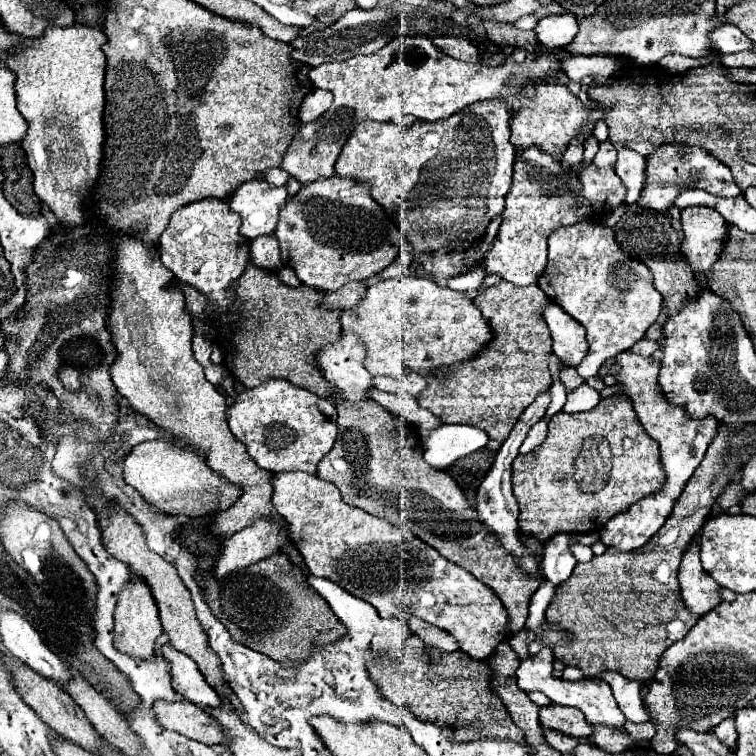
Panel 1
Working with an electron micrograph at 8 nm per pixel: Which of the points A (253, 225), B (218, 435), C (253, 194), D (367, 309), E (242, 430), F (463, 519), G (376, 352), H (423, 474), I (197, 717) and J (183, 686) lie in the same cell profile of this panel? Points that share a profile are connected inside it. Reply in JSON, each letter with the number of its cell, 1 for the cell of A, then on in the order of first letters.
{"A":1,"B":2,"C":1,"D":3,"E":4,"F":5,"G":3,"H":5,"I":6,"J":7}

